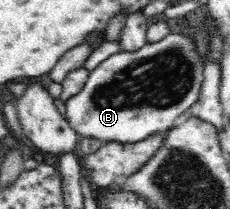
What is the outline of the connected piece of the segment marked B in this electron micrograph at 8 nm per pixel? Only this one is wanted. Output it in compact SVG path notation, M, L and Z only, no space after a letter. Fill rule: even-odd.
M169 34L158 43L145 44L137 51L121 51L111 55L90 71L78 93L65 100L65 120L68 125L78 134L81 142L93 138L102 144L111 141L135 144L158 132L171 130L199 97L206 57L202 49L197 50L197 44L193 37Z

